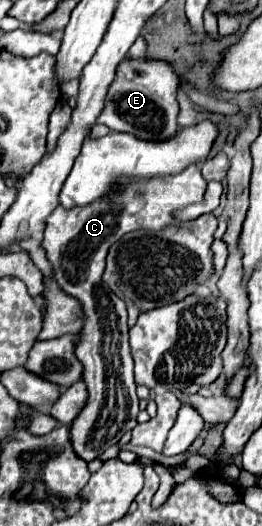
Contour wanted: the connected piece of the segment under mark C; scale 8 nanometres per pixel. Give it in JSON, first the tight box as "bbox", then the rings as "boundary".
{"bbox":[42,165,206,461],"boundary":[[[190,165],[180,175],[172,175],[172,179],[128,183],[128,187],[122,187],[120,191],[114,191],[106,199],[100,199],[88,207],[64,209],[58,205],[46,221],[42,247],[54,269],[56,283],[62,287],[62,291],[76,297],[86,313],[86,323],[80,331],[82,337],[76,355],[84,363],[82,379],[88,383],[90,397],[70,427],[74,451],[84,461],[100,457],[110,445],[118,443],[124,433],[138,425],[138,397],[128,347],[126,305],[102,285],[106,253],[128,231],[160,231],[162,227],[170,225],[180,227],[182,221],[178,221],[174,213],[188,205],[204,203],[204,193],[206,181],[200,173],[200,167]]]}

